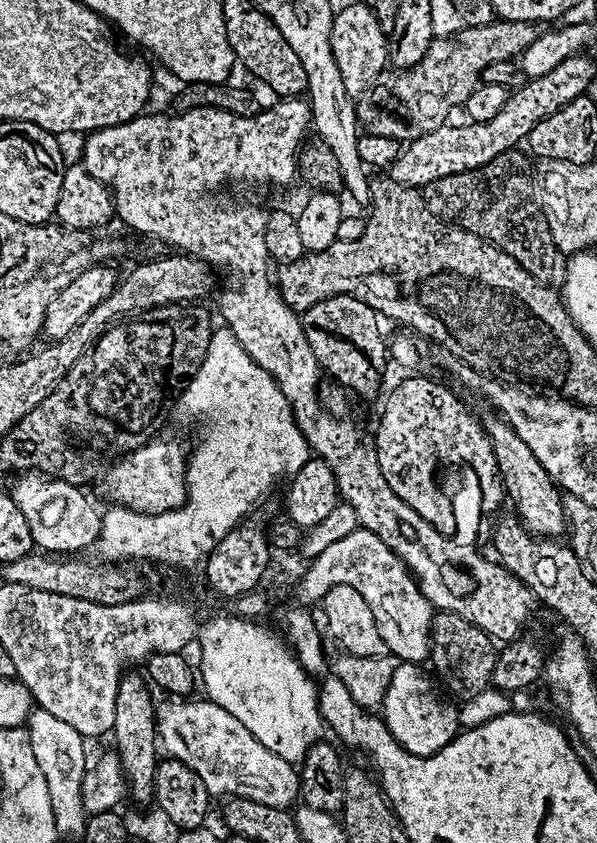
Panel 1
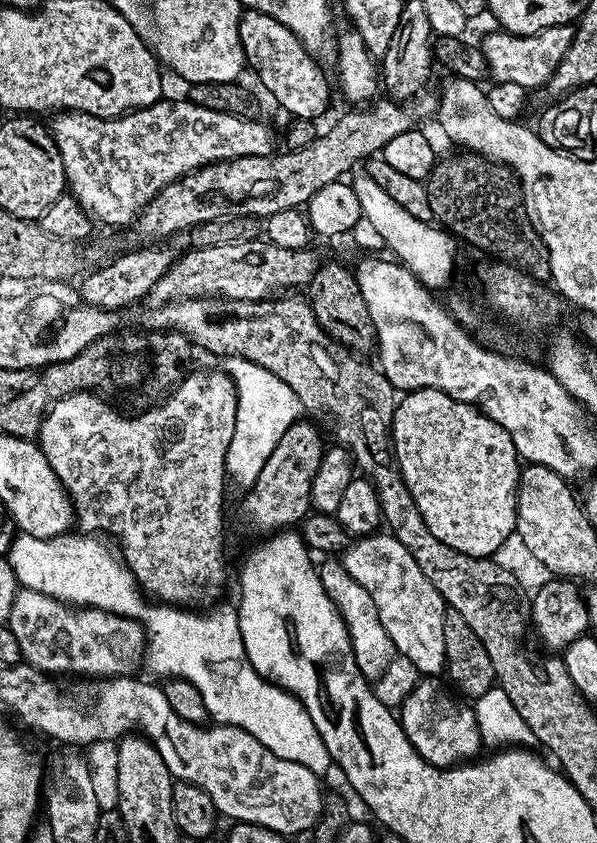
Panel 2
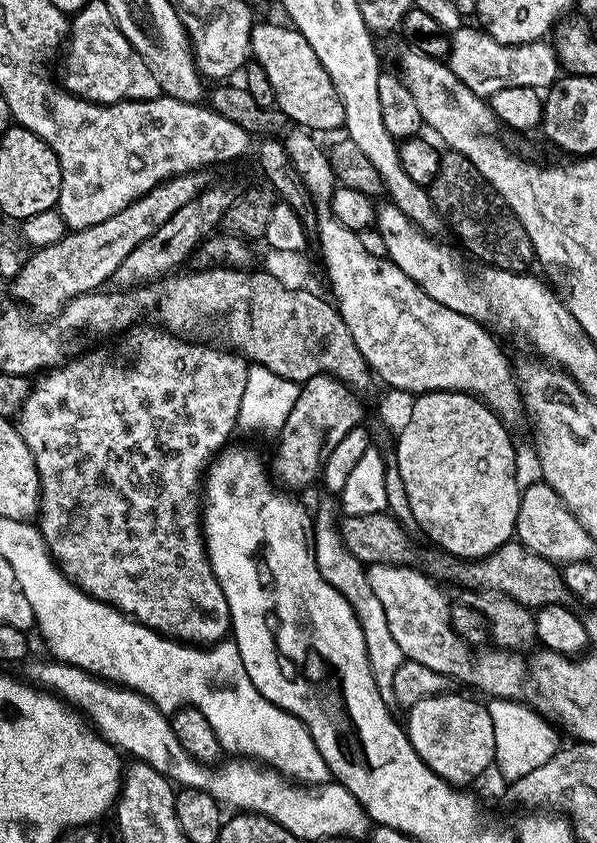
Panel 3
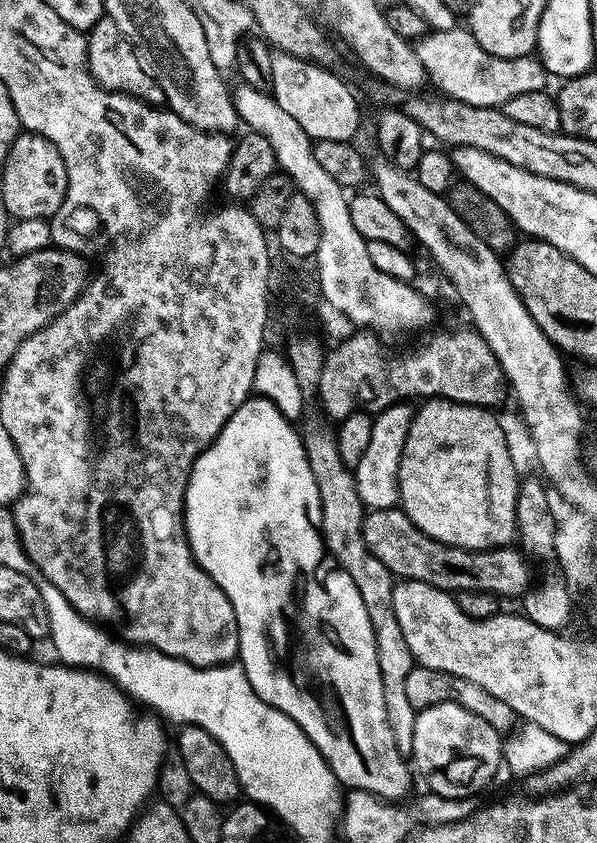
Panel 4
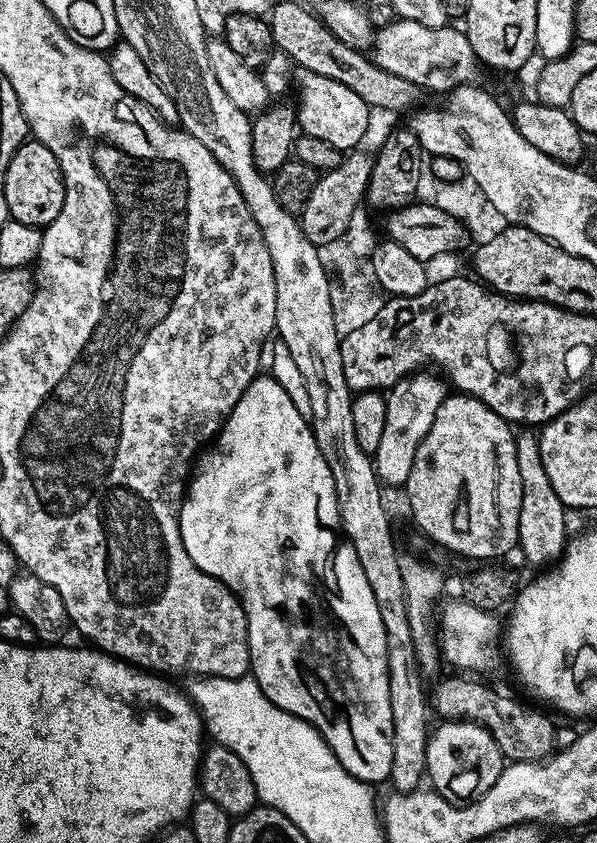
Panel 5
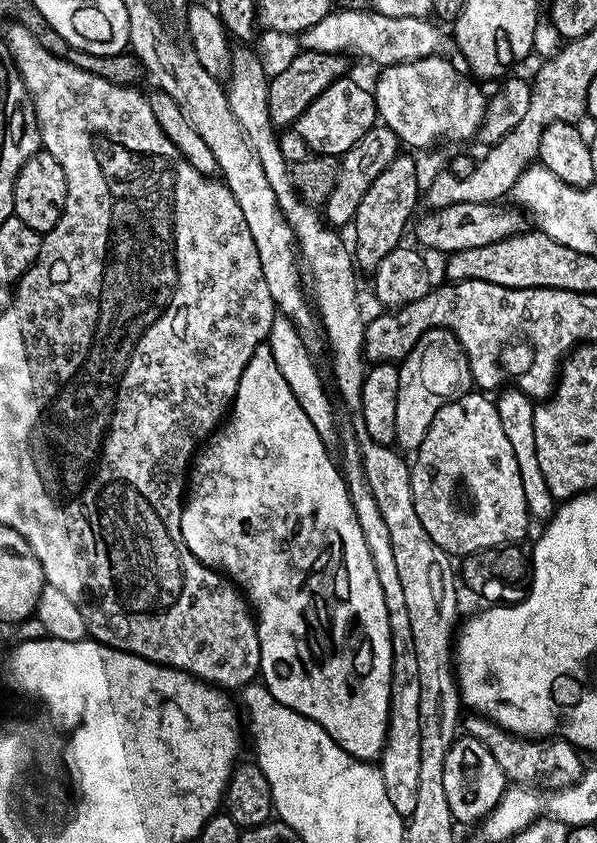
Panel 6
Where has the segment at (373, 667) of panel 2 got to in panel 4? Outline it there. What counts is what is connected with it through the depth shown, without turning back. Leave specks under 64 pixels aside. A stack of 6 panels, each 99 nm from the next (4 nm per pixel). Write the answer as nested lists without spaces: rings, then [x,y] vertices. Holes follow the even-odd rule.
[[[312,424],[308,429],[303,429],[302,439],[310,470],[314,470],[314,478],[318,482],[318,527],[322,533],[324,547],[330,553],[331,559],[333,556],[340,563],[337,565],[342,571],[350,574],[354,586],[358,586],[358,594],[362,594],[362,602],[366,602],[366,614],[370,614],[370,626],[374,630],[378,650],[386,718],[390,722],[390,730],[394,734],[398,750],[405,754],[411,753],[418,709],[410,704],[406,695],[406,678],[414,667],[414,661],[410,646],[406,646],[406,638],[402,635],[402,626],[398,626],[398,617],[394,612],[394,575],[370,552],[363,541],[366,509],[358,498],[353,469],[346,462],[342,462],[342,454],[338,454],[335,431],[331,427],[328,429],[324,424]]]

